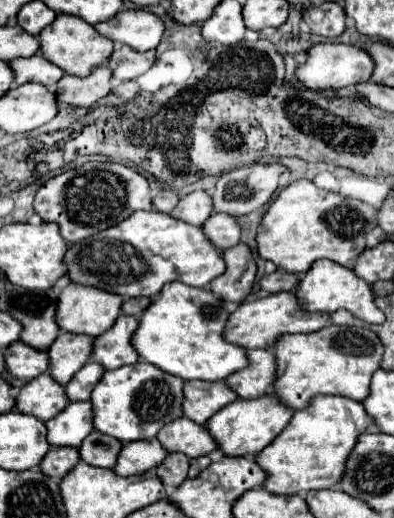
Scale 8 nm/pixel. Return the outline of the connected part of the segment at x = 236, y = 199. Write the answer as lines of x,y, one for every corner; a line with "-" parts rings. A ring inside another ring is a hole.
254,163
254,165
238,167
238,169
232,169
232,171
224,173
218,179
216,189
212,193
212,207
214,207
214,211
238,217
238,215
246,215
246,213
250,213
254,209
260,209
262,205
266,205
270,201
272,193
276,191
282,171
286,171
286,167
282,167
280,163
268,163
268,165

